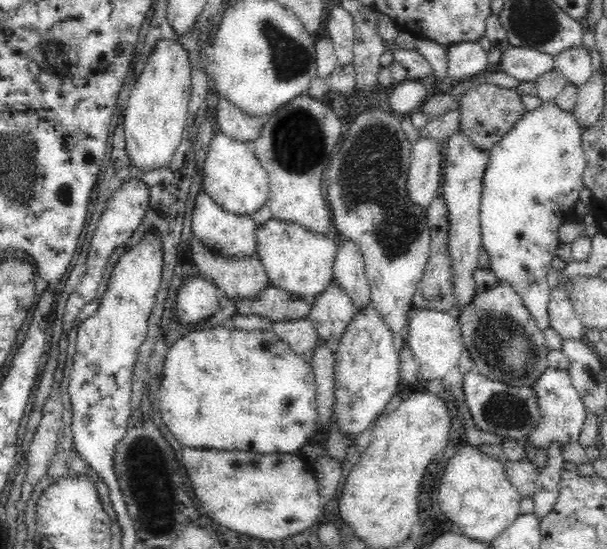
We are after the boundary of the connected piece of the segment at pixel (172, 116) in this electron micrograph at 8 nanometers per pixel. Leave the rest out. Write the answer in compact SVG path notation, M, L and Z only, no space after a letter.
M178 37L165 42L161 40L153 54L149 56L145 70L141 72L135 88L131 90L127 110L125 110L125 146L130 167L134 172L157 172L167 169L175 158L182 137L185 135L188 117L188 102L190 99L192 81L190 80L191 65L187 51L179 44Z

